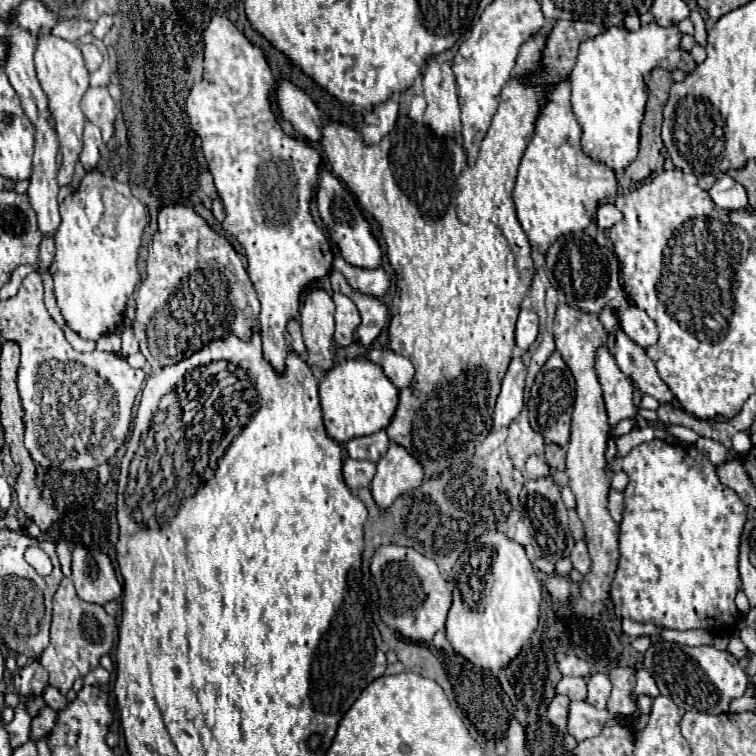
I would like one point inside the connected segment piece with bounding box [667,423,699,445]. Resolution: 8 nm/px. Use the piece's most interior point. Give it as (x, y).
(686, 436)

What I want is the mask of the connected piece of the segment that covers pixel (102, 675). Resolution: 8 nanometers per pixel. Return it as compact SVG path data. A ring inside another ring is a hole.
M97 667L89 675L85 675L83 681L85 681L85 685L107 685L109 679L111 679L111 675L103 667Z

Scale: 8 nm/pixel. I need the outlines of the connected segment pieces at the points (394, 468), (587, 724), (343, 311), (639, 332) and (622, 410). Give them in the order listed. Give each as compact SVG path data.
M397 443L379 459L377 473L371 481L373 501L385 511L399 495L413 491L423 481L423 467Z
M573 701L569 707L567 733L571 733L577 741L585 741L597 737L607 721L609 721L607 711L599 711L587 701Z
M333 293L333 301L337 305L335 311L335 333L333 333L333 341L341 347L347 347L353 343L353 331L359 325L359 311L353 303L353 299L349 299L343 293Z
M629 305L625 311L621 311L619 315L621 327L623 331L641 347L649 347L653 343L657 343L657 325L653 323L653 319L639 309L637 305Z
M603 345L595 353L595 371L599 377L599 383L603 387L603 401L609 415L611 429L621 421L635 417L635 405L633 405L633 385L629 377L621 373L617 367L613 355Z

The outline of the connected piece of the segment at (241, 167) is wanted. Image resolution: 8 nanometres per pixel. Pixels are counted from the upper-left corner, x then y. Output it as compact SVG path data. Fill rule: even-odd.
M215 15L209 23L209 27L203 31L203 81L193 85L191 89L191 95L187 99L187 115L189 115L189 121L191 121L191 129L201 137L203 141L203 155L207 159L207 165L209 165L209 171L215 179L215 187L219 191L219 197L225 205L225 221L223 221L223 229L233 235L245 249L245 255L247 255L247 271L249 271L249 277L255 285L255 291L259 295L259 301L261 301L261 315L259 315L259 331L261 331L261 341L263 341L263 355L265 359L269 361L269 365L277 371L277 373L283 373L285 371L285 357L287 353L291 351L291 345L287 343L285 339L285 331L287 331L287 323L291 319L297 317L299 313L299 295L301 295L301 289L305 285L309 285L309 281L315 281L315 279L321 279L325 277L329 271L331 271L331 261L333 261L333 255L331 255L331 249L329 249L329 243L327 243L327 237L323 235L323 231L315 225L313 217L311 217L311 211L309 211L309 203L311 203L311 193L313 193L313 187L319 179L319 163L321 163L321 155L315 147L311 147L307 141L303 139L293 139L289 135L283 133L281 125L277 123L275 115L273 115L273 109L271 109L271 103L273 103L273 91L277 89L277 83L271 75L271 69L263 57L263 51L255 45L249 43L249 39L227 19L227 17L219 17Z

